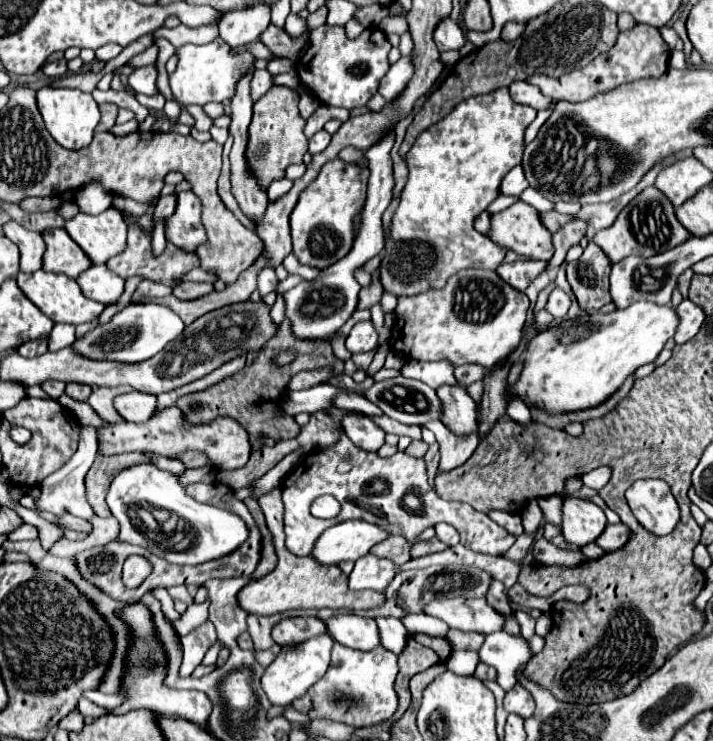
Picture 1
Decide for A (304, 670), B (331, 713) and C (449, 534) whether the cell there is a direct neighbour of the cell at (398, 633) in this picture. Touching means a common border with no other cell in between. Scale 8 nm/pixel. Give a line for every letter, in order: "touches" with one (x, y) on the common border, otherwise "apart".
A: apart
B: touches (389, 649)
C: apart

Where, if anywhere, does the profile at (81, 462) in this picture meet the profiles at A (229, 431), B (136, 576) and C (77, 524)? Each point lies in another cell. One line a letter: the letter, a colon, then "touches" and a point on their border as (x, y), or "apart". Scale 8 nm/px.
A: touches (97, 440)
B: apart
C: touches (75, 516)

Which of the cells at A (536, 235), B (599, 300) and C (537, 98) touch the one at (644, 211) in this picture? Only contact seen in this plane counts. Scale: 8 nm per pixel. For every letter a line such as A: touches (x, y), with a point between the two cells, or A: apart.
A: apart
B: touches (602, 251)
C: apart

